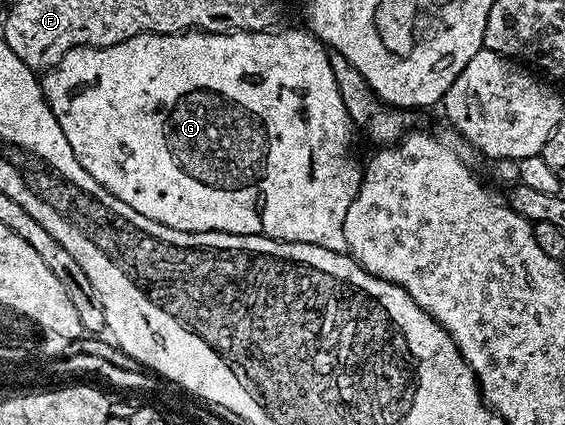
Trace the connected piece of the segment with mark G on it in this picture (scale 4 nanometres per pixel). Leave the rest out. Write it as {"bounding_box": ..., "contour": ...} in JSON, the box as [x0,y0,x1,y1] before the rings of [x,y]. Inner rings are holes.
{"bounding_box":[40,29,363,253],"contour":[[[289,29],[286,33],[140,33],[105,49],[80,45],[78,49],[67,51],[67,55],[40,78],[41,91],[59,127],[63,127],[63,135],[67,135],[75,159],[79,159],[87,175],[96,179],[108,193],[123,199],[127,207],[135,207],[139,215],[175,227],[175,231],[259,235],[276,241],[311,243],[315,247],[327,247],[327,251],[344,253],[343,219],[359,191],[363,169],[349,158],[349,140],[355,129],[343,107],[343,95],[339,95],[335,75],[331,75],[330,50],[312,33],[301,29]]]}

